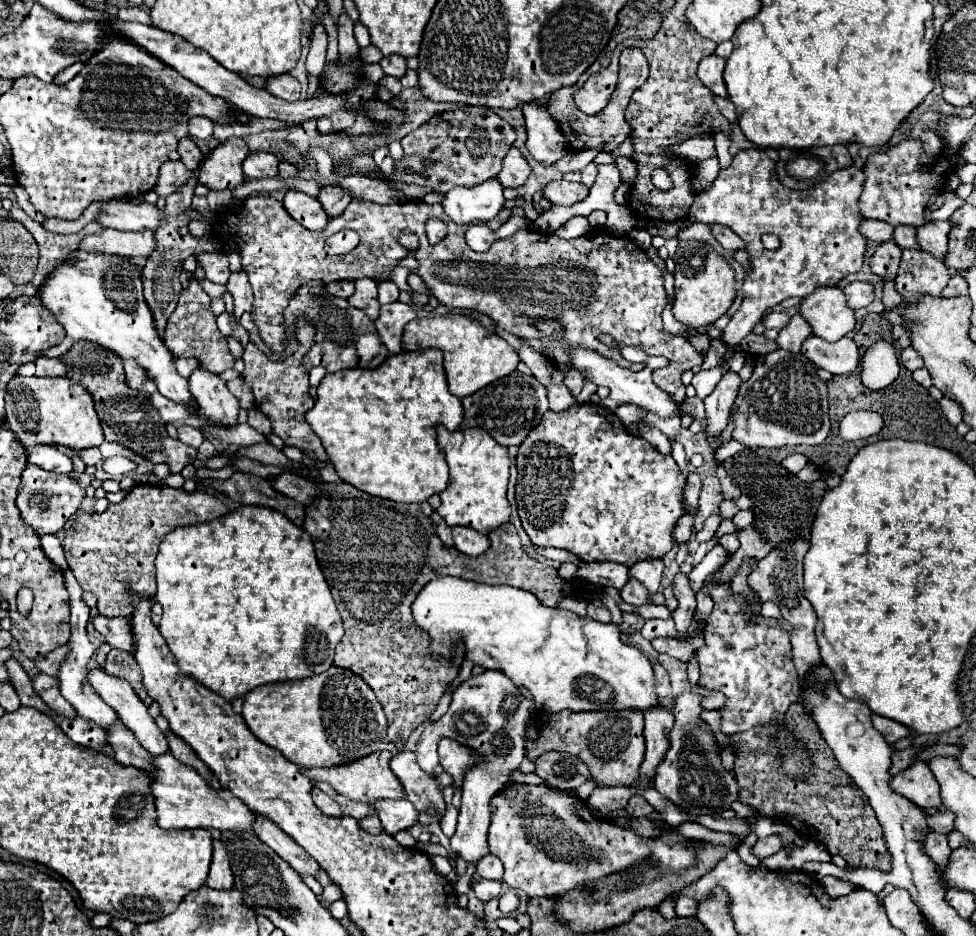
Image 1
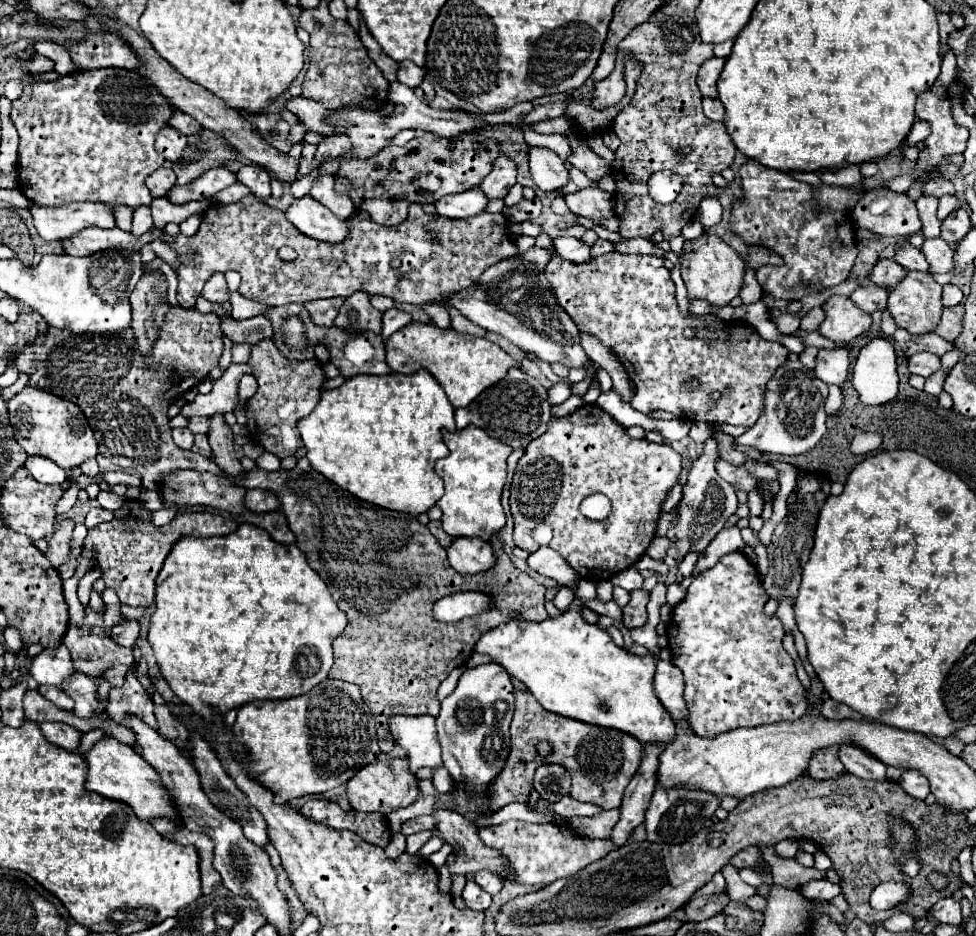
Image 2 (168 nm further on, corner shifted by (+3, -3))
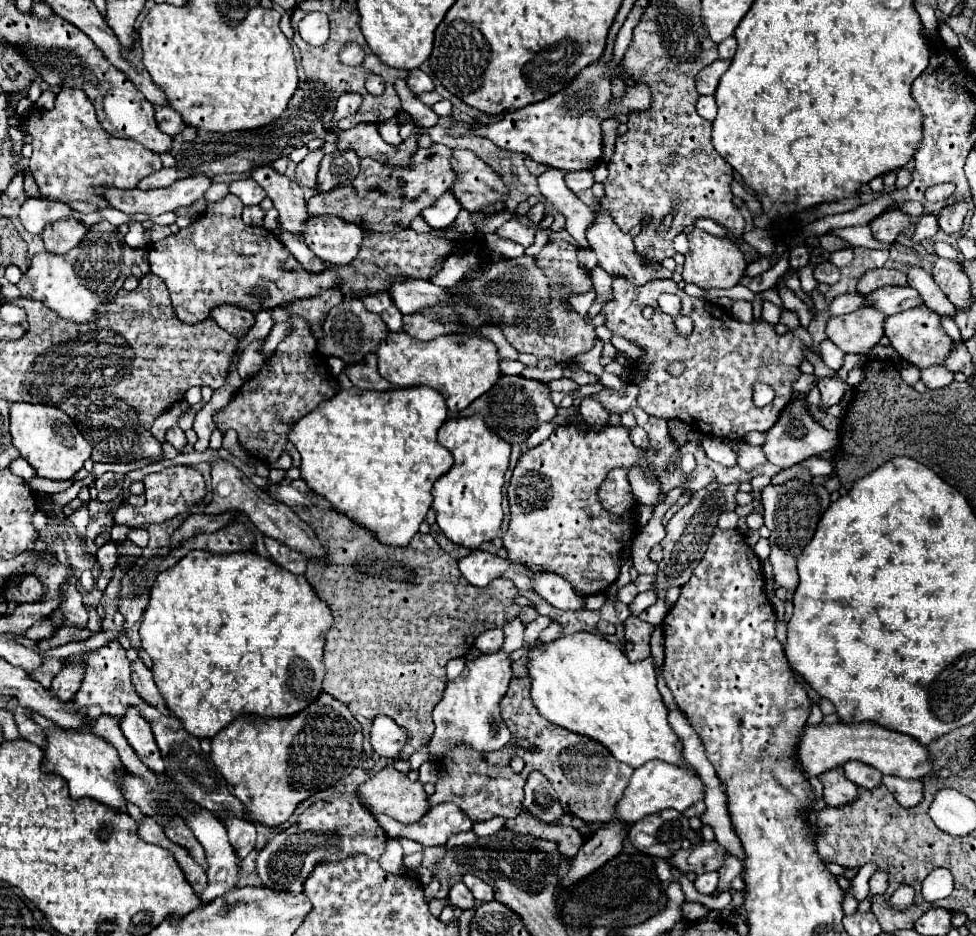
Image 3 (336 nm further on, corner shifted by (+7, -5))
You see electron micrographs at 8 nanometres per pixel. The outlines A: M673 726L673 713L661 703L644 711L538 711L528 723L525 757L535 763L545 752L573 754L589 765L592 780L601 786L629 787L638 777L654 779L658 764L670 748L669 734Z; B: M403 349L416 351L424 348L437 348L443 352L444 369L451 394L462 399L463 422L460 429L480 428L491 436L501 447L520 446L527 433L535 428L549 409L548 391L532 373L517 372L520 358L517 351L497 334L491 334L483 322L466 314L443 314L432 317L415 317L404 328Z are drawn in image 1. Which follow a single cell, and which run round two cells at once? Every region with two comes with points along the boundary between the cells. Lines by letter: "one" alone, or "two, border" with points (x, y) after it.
A: two, border (643, 711), (645, 751), (639, 768), (640, 776)
B: two, border (515, 371), (495, 379), (461, 398)

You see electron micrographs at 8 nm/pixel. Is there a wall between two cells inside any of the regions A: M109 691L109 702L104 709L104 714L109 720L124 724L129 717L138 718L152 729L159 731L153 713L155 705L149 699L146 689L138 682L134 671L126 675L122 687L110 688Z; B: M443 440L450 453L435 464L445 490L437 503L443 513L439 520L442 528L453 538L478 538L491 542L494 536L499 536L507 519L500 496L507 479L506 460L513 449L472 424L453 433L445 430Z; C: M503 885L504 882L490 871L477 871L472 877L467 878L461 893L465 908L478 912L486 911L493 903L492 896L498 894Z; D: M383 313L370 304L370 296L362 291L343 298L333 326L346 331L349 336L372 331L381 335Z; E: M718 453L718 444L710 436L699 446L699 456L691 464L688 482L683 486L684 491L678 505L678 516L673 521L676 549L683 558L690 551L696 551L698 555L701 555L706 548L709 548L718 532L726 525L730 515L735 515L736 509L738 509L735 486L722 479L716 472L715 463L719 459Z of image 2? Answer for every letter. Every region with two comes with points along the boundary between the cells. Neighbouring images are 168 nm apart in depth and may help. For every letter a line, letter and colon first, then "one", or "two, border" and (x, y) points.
A: one
B: one
C: two, border (472, 877), (481, 888), (491, 896)
D: one
E: one

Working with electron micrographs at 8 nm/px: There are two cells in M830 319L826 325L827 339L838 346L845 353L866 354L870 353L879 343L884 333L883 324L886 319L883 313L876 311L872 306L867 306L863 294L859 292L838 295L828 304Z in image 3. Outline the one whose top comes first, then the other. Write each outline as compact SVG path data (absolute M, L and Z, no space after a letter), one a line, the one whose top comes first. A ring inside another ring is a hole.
M859 292L845 293L838 295L828 304L828 313L830 316L840 316L846 313L852 313L855 309L867 306L863 294Z
M863 306L852 313L830 317L826 325L827 339L845 353L870 353L884 333L886 319L872 306Z

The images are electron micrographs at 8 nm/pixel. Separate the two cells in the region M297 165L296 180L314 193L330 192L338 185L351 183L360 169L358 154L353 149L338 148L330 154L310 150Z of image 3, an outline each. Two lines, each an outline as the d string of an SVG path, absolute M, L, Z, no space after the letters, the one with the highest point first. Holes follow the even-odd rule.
M335 149L333 153L325 154L321 159L318 170L318 190L319 192L330 192L338 185L349 184L359 172L359 158L353 149Z
M309 151L309 153L298 163L295 170L295 178L302 186L307 186L318 193L318 170L321 159L324 158L325 153L322 151Z

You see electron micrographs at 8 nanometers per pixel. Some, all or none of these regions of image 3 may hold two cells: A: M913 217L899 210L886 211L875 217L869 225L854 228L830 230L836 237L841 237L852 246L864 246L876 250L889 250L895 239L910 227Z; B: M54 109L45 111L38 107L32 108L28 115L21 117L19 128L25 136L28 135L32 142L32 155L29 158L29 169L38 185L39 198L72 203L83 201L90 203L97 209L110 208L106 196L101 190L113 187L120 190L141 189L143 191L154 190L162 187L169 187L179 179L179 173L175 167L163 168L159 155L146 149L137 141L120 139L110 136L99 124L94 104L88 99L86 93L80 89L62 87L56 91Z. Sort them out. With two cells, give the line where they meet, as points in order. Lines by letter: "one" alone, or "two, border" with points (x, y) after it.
A: two, border (869, 225), (870, 233), (877, 240), (891, 244)
B: two, border (162, 168), (144, 176), (137, 183), (137, 187)

